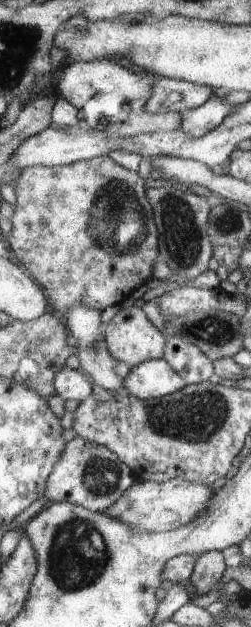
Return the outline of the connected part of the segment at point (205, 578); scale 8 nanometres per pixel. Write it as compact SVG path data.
M210 551L199 556L193 577L190 579L196 589L193 598L208 594L209 590L223 578L227 567L222 551Z

